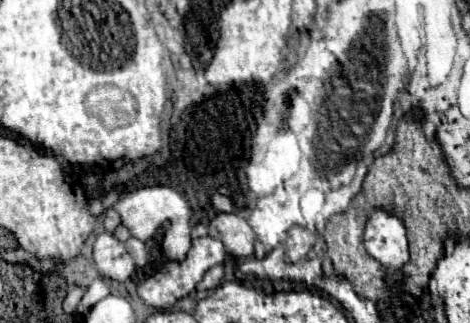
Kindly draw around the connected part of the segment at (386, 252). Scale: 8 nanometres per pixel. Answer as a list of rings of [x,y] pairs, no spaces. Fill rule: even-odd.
[[[389,211],[371,213],[365,225],[365,247],[387,269],[399,269],[409,261],[405,225]]]

